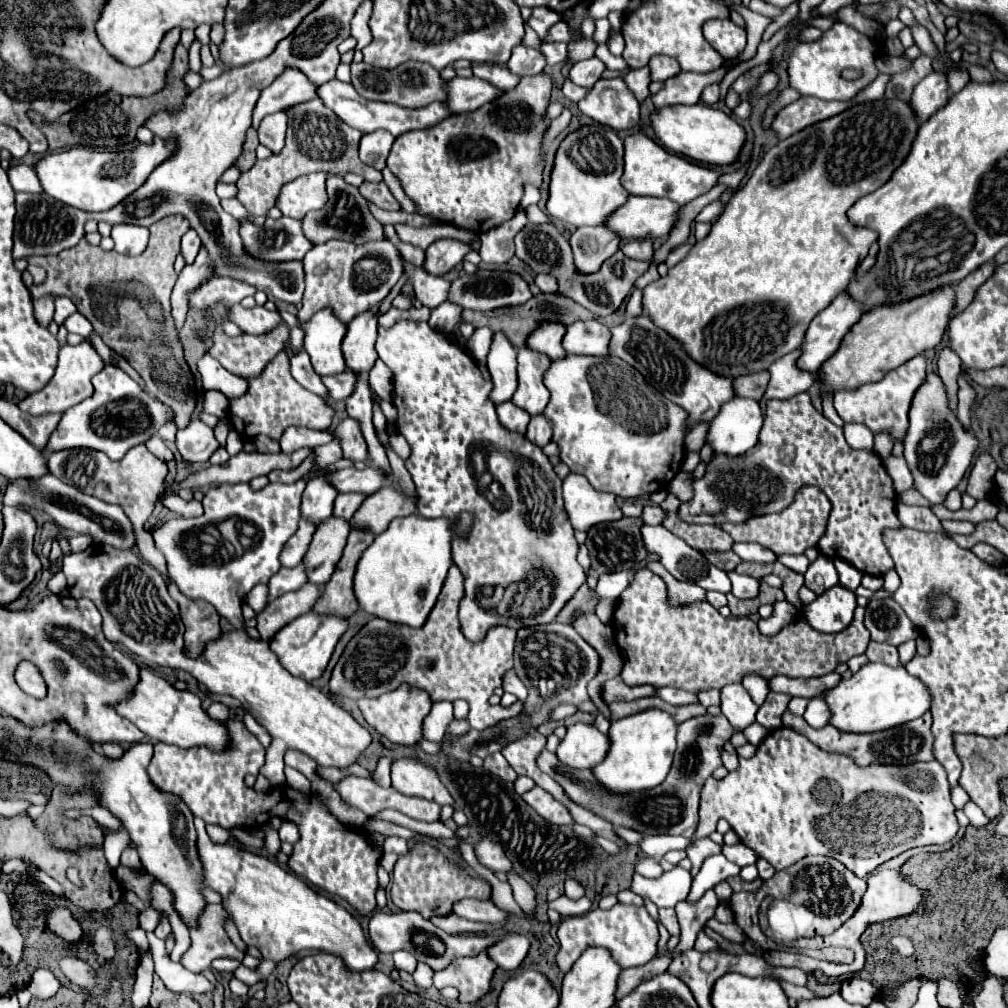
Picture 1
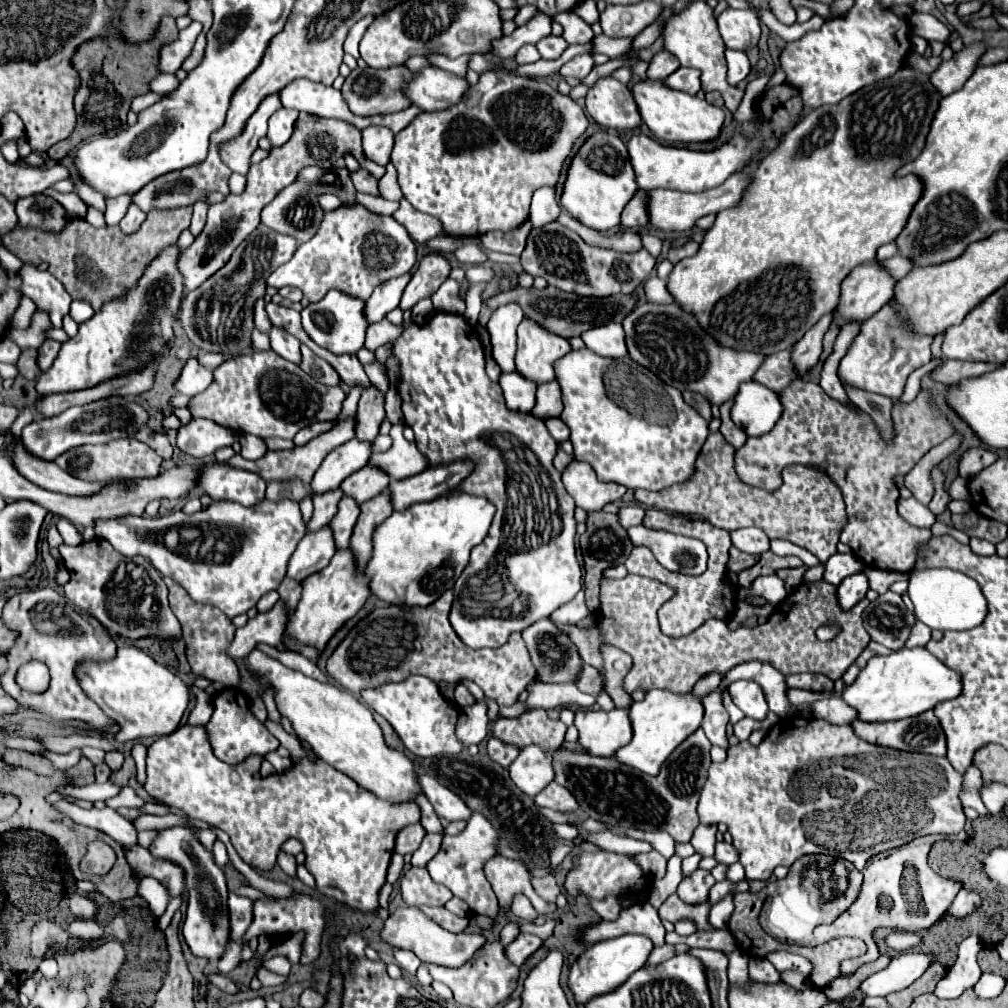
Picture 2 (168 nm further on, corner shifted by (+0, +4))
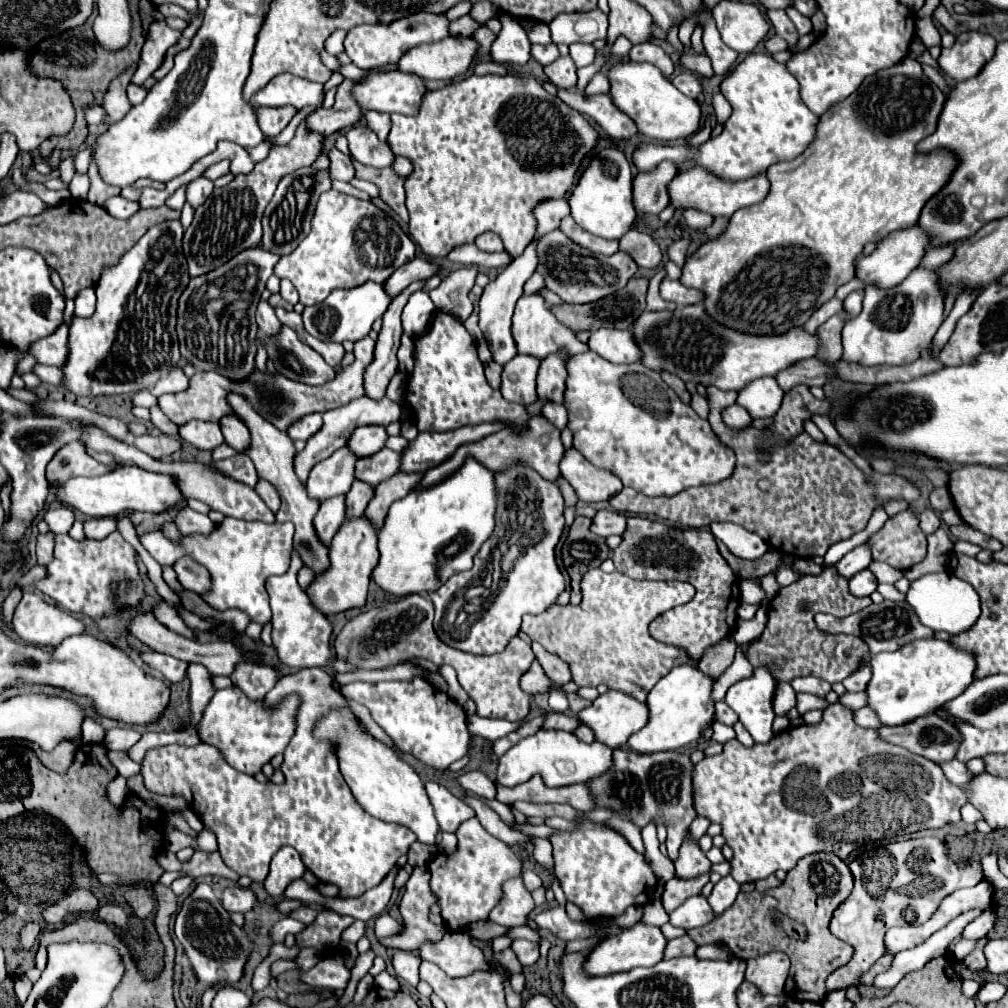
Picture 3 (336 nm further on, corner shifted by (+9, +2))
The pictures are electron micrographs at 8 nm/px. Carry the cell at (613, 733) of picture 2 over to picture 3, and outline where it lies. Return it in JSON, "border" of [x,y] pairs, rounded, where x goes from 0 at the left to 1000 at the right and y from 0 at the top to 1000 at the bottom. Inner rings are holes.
{"border":[[[604,685],[572,710],[578,718],[588,722],[592,736],[614,742],[622,738],[626,728],[640,720],[644,708],[640,696],[634,696],[622,687]]]}

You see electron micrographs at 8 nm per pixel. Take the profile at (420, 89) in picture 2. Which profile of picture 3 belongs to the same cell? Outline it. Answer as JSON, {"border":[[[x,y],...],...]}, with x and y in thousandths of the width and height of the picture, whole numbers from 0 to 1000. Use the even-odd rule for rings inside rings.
{"border":[[[374,71],[350,83],[350,97],[360,109],[396,111],[410,115],[416,111],[418,97],[424,91],[420,79],[402,71]]]}

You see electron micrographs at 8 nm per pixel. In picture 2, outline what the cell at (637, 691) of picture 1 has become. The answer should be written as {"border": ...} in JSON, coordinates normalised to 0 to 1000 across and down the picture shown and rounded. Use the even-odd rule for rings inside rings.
{"border":[[[579,659],[571,681],[573,681],[577,687],[581,687],[581,688],[593,690],[593,688],[597,687],[597,683],[599,683],[599,677],[597,677],[595,667],[593,667],[589,661],[581,661],[581,659]]]}

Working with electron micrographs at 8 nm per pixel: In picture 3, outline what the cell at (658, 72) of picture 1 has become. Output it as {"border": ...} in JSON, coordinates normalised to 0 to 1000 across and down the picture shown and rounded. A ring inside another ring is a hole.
{"border":[[[638,42],[638,44],[630,44],[626,50],[624,50],[624,58],[628,62],[644,62],[644,63],[650,63],[660,75],[666,75],[670,65],[666,62],[666,58],[662,56],[662,52],[648,44],[648,42]]]}

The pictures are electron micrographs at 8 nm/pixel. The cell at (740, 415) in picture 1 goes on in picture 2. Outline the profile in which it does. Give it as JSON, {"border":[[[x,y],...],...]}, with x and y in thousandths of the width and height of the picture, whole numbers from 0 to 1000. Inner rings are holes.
{"border":[[[738,379],[728,393],[724,415],[742,433],[764,429],[776,411],[772,391],[752,379]]]}

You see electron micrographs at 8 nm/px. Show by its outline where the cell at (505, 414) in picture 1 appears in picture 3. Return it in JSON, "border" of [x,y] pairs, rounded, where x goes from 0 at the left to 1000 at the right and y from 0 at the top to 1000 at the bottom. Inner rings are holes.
{"border":[[[513,351],[509,357],[505,357],[499,365],[499,381],[497,391],[505,399],[513,401],[529,401],[533,397],[533,365],[537,357],[531,353],[517,353]]]}

